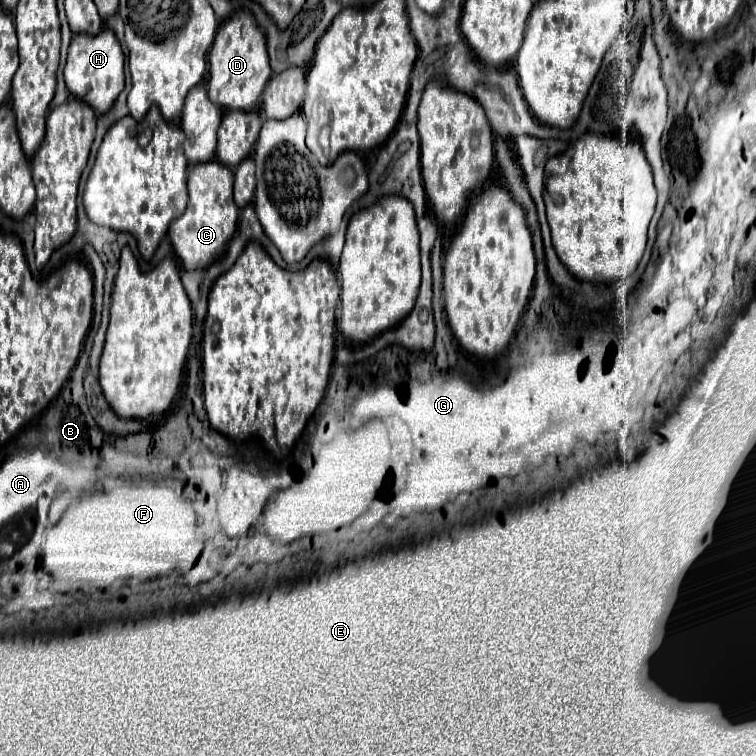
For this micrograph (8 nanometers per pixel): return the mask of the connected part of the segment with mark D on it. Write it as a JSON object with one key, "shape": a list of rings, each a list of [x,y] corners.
{"shape":[[[249,12],[233,14],[219,26],[209,52],[209,98],[223,110],[251,112],[259,106],[269,78],[271,68],[265,48],[265,36],[261,36],[261,30],[257,28],[257,24],[253,24],[253,16]]]}

